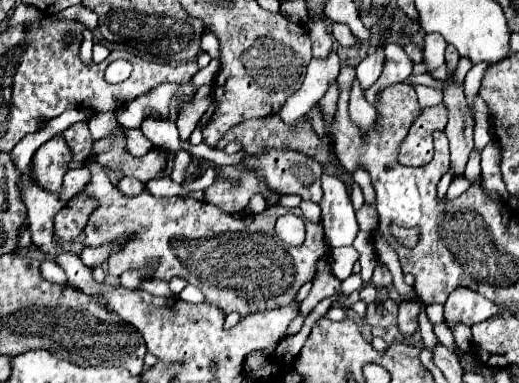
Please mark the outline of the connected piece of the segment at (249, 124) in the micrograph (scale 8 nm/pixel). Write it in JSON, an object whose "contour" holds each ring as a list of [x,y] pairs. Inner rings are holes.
{"contour":[[[277,115],[271,117],[261,117],[261,119],[247,119],[235,127],[231,127],[215,145],[215,149],[223,149],[229,141],[241,141],[245,153],[263,153],[263,149],[295,149],[295,151],[303,151],[309,157],[313,157],[315,161],[319,161],[321,165],[329,159],[329,139],[327,137],[317,137],[311,123],[301,123],[297,127],[285,125],[283,121],[279,121]]]}

